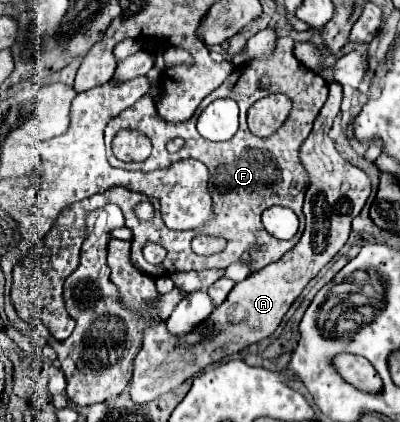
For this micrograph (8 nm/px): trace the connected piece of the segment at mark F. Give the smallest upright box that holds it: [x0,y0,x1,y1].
[100,37,328,277]

